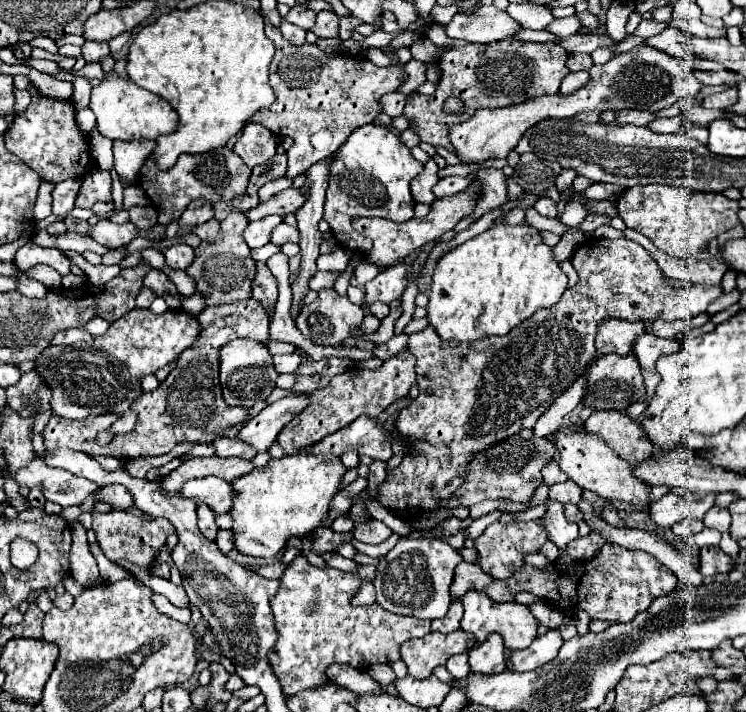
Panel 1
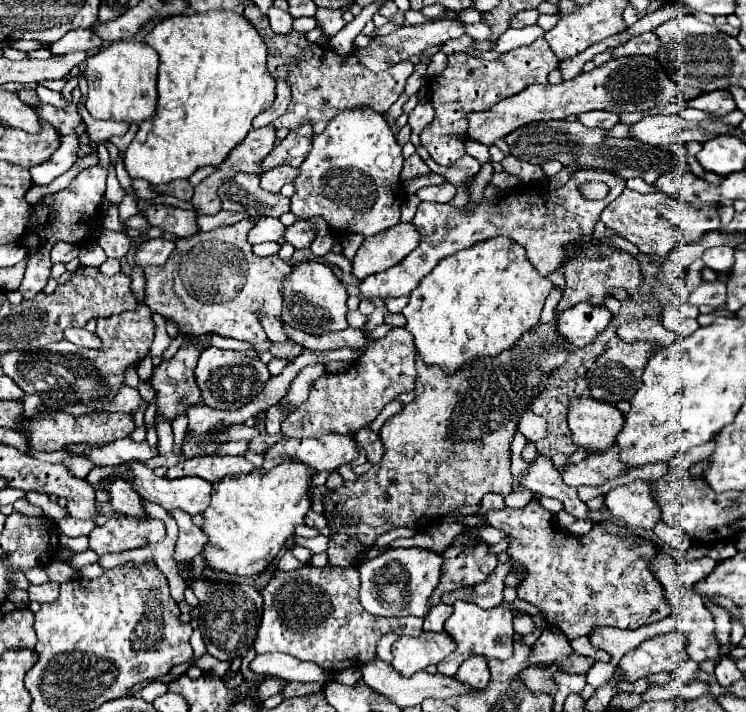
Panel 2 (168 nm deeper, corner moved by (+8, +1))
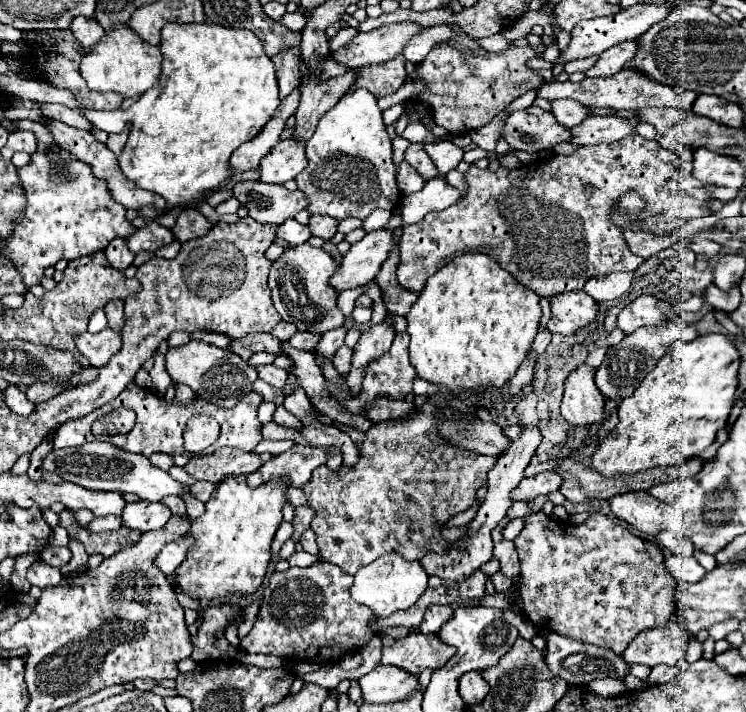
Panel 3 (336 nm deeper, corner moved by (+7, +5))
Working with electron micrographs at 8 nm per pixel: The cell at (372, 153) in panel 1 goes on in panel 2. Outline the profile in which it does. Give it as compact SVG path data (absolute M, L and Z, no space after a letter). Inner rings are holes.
M369 108L363 110L345 110L337 114L323 134L313 138L313 148L305 162L299 166L299 176L293 180L295 194L291 196L291 212L297 218L309 216L323 216L329 228L337 234L361 234L373 236L389 226L399 222L399 208L401 208L401 192L399 192L399 172L403 166L401 146L397 144L389 124L385 118Z

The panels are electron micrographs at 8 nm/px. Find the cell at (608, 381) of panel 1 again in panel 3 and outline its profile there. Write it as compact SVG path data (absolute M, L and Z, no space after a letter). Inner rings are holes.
M674 316L670 318L666 324L662 326L654 326L654 328L640 328L638 332L628 334L620 344L612 346L602 362L602 366L596 372L596 386L598 390L606 396L606 398L626 398L630 396L636 386L644 380L644 376L656 366L656 362L666 354L666 350L674 344L674 342L690 342L698 338L698 328L694 324L688 324L684 318Z

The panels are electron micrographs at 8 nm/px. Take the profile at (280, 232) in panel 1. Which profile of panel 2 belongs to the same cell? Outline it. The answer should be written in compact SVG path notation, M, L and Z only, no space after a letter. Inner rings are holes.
M297 220L295 224L287 226L285 234L283 234L283 240L295 248L307 248L313 238L315 238L313 226L307 220Z

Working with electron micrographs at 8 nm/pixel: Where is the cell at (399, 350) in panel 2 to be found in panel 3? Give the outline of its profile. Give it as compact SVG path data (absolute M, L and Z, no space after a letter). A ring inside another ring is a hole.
M406 332L396 334L396 336L394 336L394 342L392 342L392 348L390 348L382 358L378 358L378 360L374 360L374 362L368 364L366 376L364 376L364 382L362 382L362 392L360 392L360 396L356 396L356 398L346 398L346 396L348 396L348 386L346 386L346 382L344 382L342 388L330 388L332 396L334 396L338 402L342 402L342 404L344 404L350 412L354 412L354 414L362 414L364 404L370 402L370 400L374 400L374 398L380 396L380 394L386 394L386 396L390 396L390 398L404 398L404 396L408 396L408 394L412 392L412 382L414 382L414 378L416 378L416 370L412 368L410 358L408 358L408 342L410 342L410 338L408 338Z

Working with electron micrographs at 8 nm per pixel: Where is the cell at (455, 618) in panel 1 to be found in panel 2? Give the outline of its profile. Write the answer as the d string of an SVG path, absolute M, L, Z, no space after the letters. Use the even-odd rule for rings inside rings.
M437 604L437 606L433 606L431 608L431 612L427 614L427 618L425 618L425 624L423 624L423 630L425 632L443 632L443 624L445 624L445 620L451 616L451 612L453 612L453 606L449 606L449 604Z

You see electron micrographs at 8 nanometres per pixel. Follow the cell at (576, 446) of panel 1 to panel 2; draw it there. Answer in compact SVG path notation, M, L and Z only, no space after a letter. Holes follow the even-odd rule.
M635 480L605 494L605 506L621 522L651 530L661 520L661 510L651 496L649 482Z

